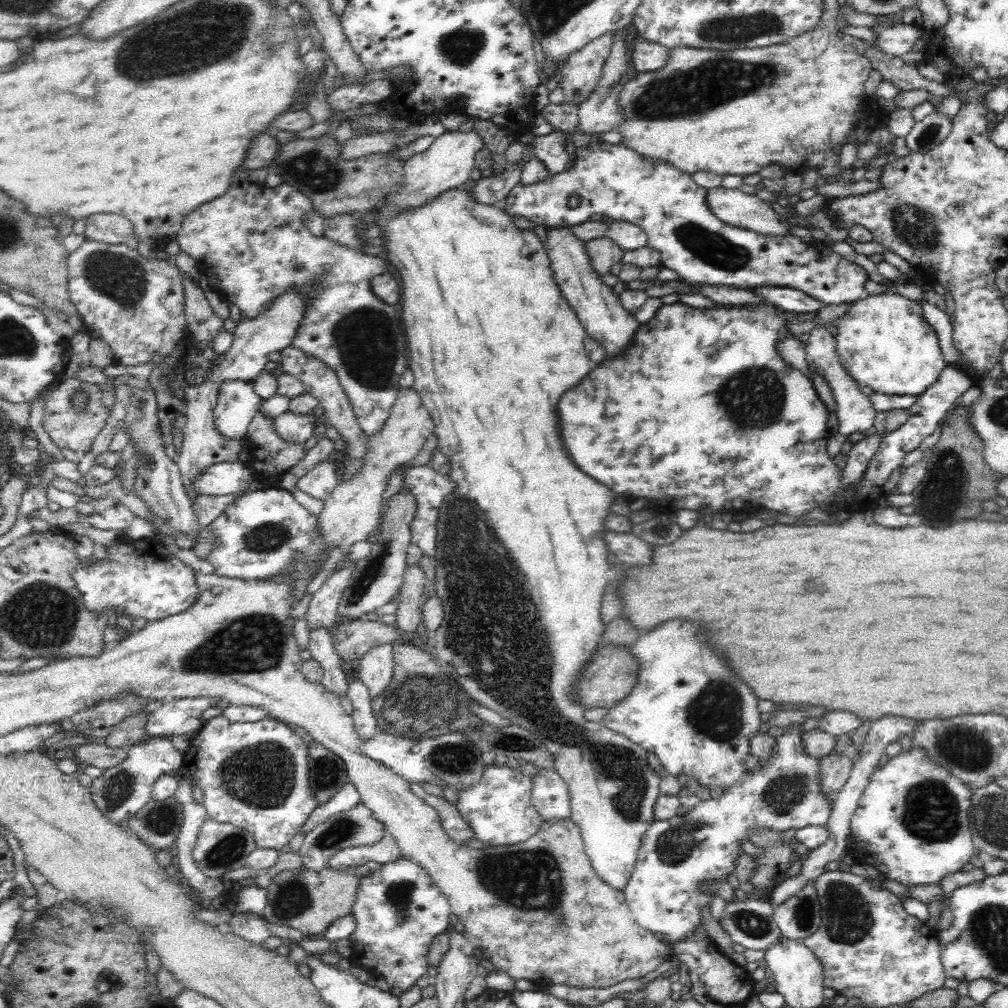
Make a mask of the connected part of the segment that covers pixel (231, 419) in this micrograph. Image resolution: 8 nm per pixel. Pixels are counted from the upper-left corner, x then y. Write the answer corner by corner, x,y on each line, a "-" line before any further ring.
224,380
218,386
214,418
216,428
226,438
240,438
247,434
251,420
262,404
251,382

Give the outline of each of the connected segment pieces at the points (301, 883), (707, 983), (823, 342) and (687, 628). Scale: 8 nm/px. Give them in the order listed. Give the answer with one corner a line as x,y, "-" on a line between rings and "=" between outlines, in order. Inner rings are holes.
325,868
322,872
306,869
284,870
267,886
267,905
262,917
268,923
293,928
308,938
322,936
337,919
350,915
355,903
359,877
=
701,928
690,932
686,938
672,942
670,946
673,952
673,959
684,963
688,969
698,974
699,979
705,990
708,1000
719,1003
720,1005
743,1004
751,996
753,986
756,984
751,975
742,966
732,962
720,949
716,943
=
814,327
805,343
805,357
811,368
827,383
836,401
836,415
838,417
838,432
850,436
854,432
864,432
874,425
876,409
869,396
861,391
861,385
850,376
849,371
842,366
838,356
835,337
826,327
=
670,620
642,634
630,653
638,659
637,682
626,698
610,708
600,724
611,732
622,734
647,753
654,753
668,775
677,778
685,774
696,779
702,789
722,788
724,792
745,779
750,773
745,768
745,758
752,754
751,740
759,734
761,726
758,700
752,690
726,668
724,660
712,652
706,644
706,636
690,622

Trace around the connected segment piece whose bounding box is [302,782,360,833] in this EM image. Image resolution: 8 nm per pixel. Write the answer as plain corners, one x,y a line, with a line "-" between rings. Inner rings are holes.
347,782
338,794
332,796
330,800
319,804
313,812
310,813
310,818
306,820
302,831
310,833
315,827
324,824
326,820
330,820
330,818
341,812
350,810
350,808
356,806
359,801
358,791
354,789
354,785

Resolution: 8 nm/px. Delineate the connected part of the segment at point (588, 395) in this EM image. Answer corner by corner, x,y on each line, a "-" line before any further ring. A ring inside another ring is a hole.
679,300
663,304
657,310
653,319
649,322
642,323
635,330
634,337
631,339
631,346
627,347
626,351
616,354
616,356
605,356
598,364
593,364
590,372
578,380
574,386
570,386
570,390
566,390
566,394
562,394
558,398
558,418
560,418
560,436
564,442
566,453
574,465
578,467
584,474
588,474
589,478
598,482
600,485
608,487
616,494
623,495
628,501
644,499
646,507
651,508
655,514
673,515
674,512
680,509
694,510
701,516
705,514
716,514
722,512
739,513
743,511
776,510
782,515
802,517
808,513
808,510
816,508
816,506
824,506
824,504
834,504
838,506
838,510
846,510
849,514
859,513
860,511
874,511
878,507
878,502
884,497
883,486
887,483
895,468
901,468
902,458
904,454
912,452
919,448
920,443
926,436
930,436
936,430
940,420
953,407
958,396
962,396
966,390
973,386
976,382
970,378
968,374
962,370
955,369
952,366
946,366
942,369
938,380
930,385
922,394
917,395
916,402
906,410
908,418
902,426
896,428
892,432
886,433
879,449
867,464
863,472
862,480
858,485
850,489
850,492
844,491
841,481
843,480
843,470
838,469
833,458
826,453
827,439
830,436
826,421
828,420
828,410
824,403
816,394
816,389
808,377
802,375
785,362
778,352
778,344
786,338
792,338
789,329
790,322
794,319
798,320
798,314
794,312
786,312
776,308
770,304
738,304
732,308
724,308
724,304
715,303
714,308
692,307

